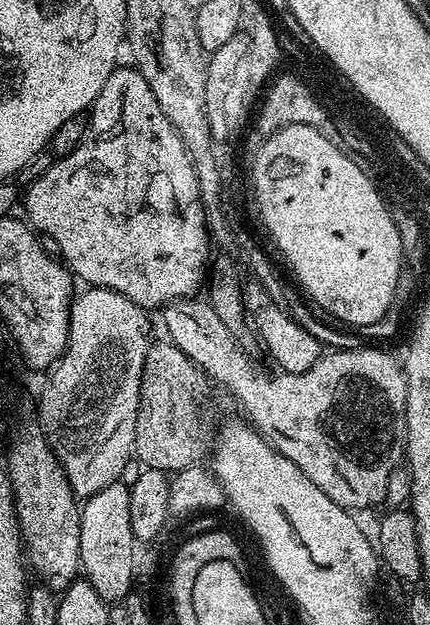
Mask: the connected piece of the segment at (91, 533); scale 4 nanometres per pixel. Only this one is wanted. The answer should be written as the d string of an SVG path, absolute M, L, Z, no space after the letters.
M119 480L108 484L108 488L100 488L100 492L85 499L80 506L80 570L85 581L90 582L95 592L108 604L125 599L135 585L136 539L132 532L132 516L128 516L129 499L129 485Z

